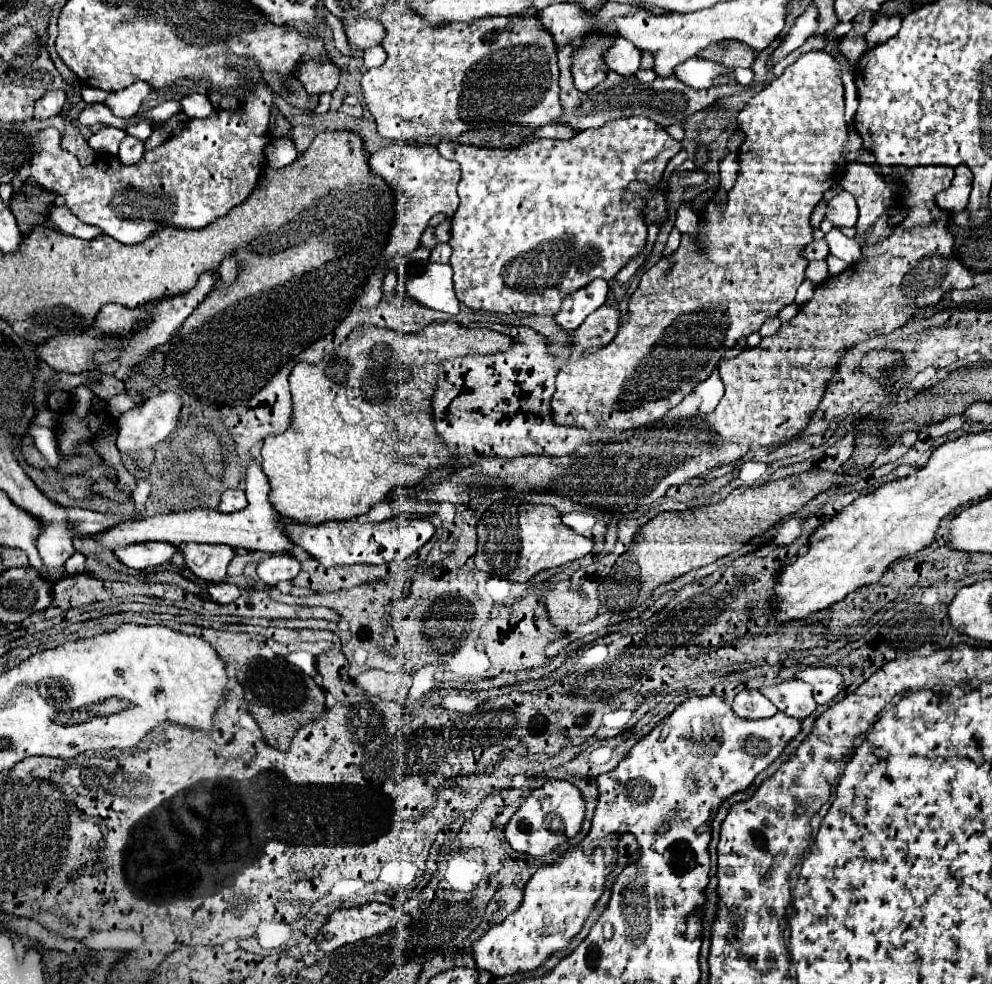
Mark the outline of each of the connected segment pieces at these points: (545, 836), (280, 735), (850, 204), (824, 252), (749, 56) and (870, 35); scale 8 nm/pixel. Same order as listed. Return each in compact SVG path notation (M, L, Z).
M549 780L541 788L529 792L529 796L505 824L503 834L513 850L529 854L533 858L543 858L553 848L565 844L567 838L575 836L581 830L583 816L585 816L585 802L579 790L565 780Z
M283 658L275 660L257 660L249 666L245 680L241 682L245 692L245 702L249 706L249 714L257 720L263 730L265 740L279 750L287 750L291 736L295 730L325 712L325 692L315 680L303 674L299 668L289 664Z
M849 192L837 194L833 200L829 200L825 218L835 228L853 228L855 222L857 222L857 204L855 204L855 198Z
M813 240L813 242L809 242L809 244L805 246L805 252L803 252L801 256L805 256L807 262L825 260L825 258L829 256L829 248L827 248L827 244L825 244L823 240Z
M728 40L726 47L721 47L720 43L709 44L696 56L719 62L730 68L750 68L755 62L754 50L737 40Z
M877 16L873 28L867 32L867 42L873 48L875 44L881 44L889 40L889 36L895 36L901 28L901 16Z

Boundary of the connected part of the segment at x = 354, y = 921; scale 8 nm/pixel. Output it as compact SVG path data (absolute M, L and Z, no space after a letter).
M371 902L371 904L363 904L363 906L355 906L355 908L339 908L327 918L323 928L319 930L319 934L315 936L315 944L325 954L329 954L329 952L337 950L339 946L345 946L345 944L351 944L351 942L357 942L357 940L363 940L363 938L369 938L369 936L375 936L375 934L383 934L385 930L389 930L393 926L401 928L409 922L411 922L411 918L405 912L395 910L389 904Z

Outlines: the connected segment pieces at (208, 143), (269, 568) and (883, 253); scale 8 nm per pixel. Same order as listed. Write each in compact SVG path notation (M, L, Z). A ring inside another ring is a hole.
M255 84L249 88L249 98L243 104L243 110L215 110L203 120L191 120L179 136L165 140L155 150L145 150L143 160L135 166L123 166L117 156L99 156L93 166L81 166L73 154L59 146L59 130L45 128L37 136L31 136L37 154L33 156L31 176L27 182L39 184L41 188L63 196L69 210L81 222L101 228L107 236L121 244L139 244L161 226L203 228L245 202L255 188L261 168L267 164L263 148L269 144L267 124L271 106L273 96L269 88Z
M277 554L259 562L257 576L267 586L277 586L279 582L293 580L299 574L299 570L301 570L301 564L291 554Z
M891 166L891 170L891 176L899 180L895 208L905 210L907 214L903 222L897 224L893 234L887 236L883 242L863 246L861 262L851 264L845 272L829 276L825 282L817 284L813 298L799 308L799 314L787 322L783 320L779 330L773 336L763 338L757 348L745 350L735 358L721 358L717 368L725 384L725 396L711 414L695 414L693 418L645 424L613 436L613 444L625 444L625 440L641 440L637 448L645 448L645 452L649 452L649 472L645 472L645 484L649 484L649 488L641 492L641 506L661 498L669 486L685 484L693 476L745 456L749 448L759 450L773 442L799 434L817 408L825 384L831 378L831 372L835 370L835 364L839 362L843 350L853 348L857 342L867 340L869 336L891 334L915 314L915 308L937 304L939 298L953 288L973 286L973 274L953 256L955 234L949 230L951 214L939 208L935 202L935 196L949 188L953 180L953 168Z

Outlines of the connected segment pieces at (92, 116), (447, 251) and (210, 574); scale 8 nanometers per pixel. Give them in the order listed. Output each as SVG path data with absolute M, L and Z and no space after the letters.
M91 104L87 106L81 114L79 114L79 122L85 124L85 126L93 126L93 124L109 124L109 126L115 126L115 128L121 128L121 130L127 130L127 126L133 122L137 124L141 118L133 116L133 120L125 120L125 118L117 118L111 114L111 110L105 106L105 104Z
M437 244L429 256L429 262L449 262L451 256L451 246L449 244Z
M181 544L179 550L191 572L207 582L223 582L227 576L227 564L235 556L233 548L213 544Z

